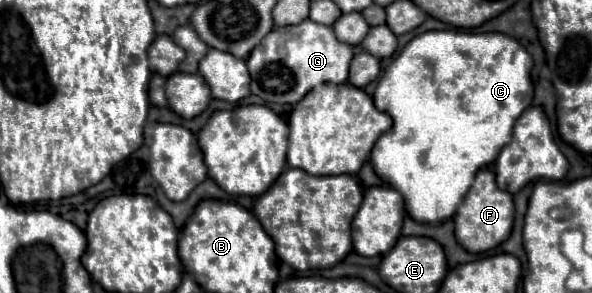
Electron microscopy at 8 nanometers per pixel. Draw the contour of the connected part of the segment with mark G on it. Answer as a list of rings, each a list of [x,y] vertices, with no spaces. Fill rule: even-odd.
[[[311,19],[299,25],[275,27],[265,35],[265,39],[251,51],[247,67],[251,73],[251,93],[267,103],[299,103],[313,87],[323,83],[345,83],[349,75],[349,65],[353,59],[353,47],[341,43],[329,25],[313,23]],[[291,35],[291,39],[287,39]],[[285,47],[285,55],[281,53]]]

